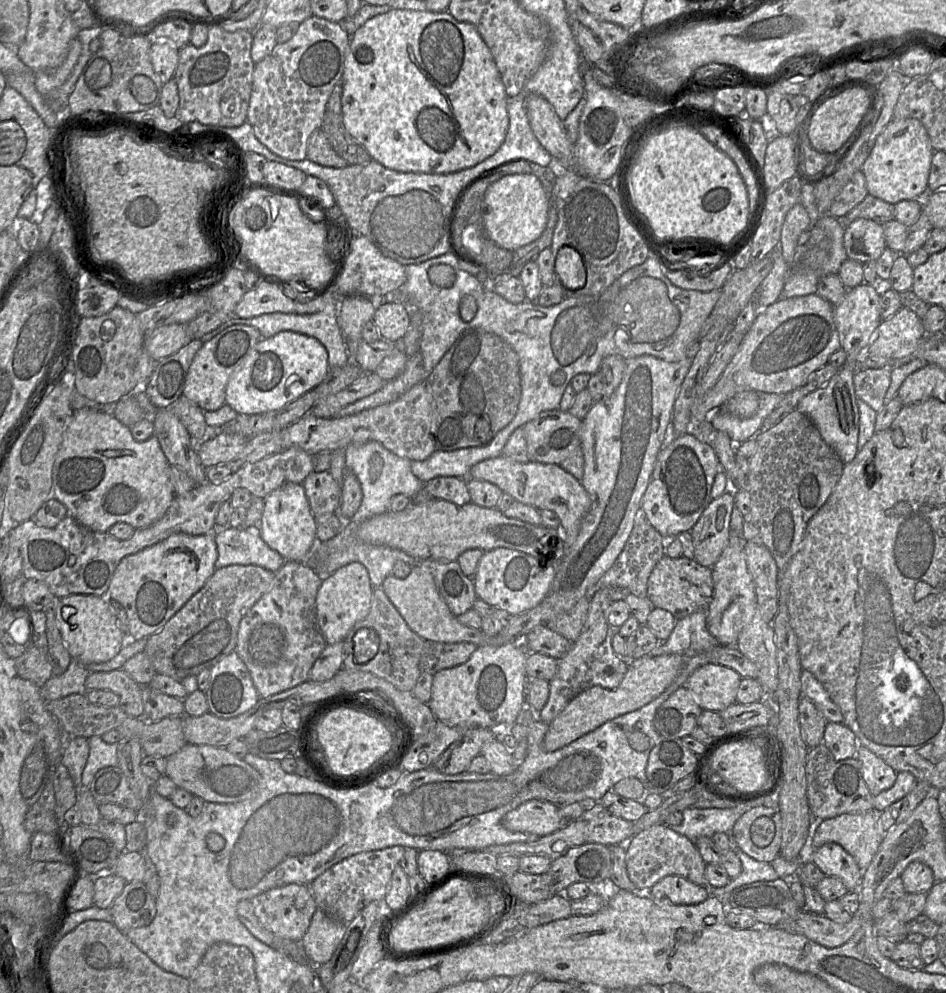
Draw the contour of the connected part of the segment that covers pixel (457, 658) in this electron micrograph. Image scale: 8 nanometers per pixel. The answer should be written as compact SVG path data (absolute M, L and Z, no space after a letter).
M425 640L419 662L420 671L434 675L442 669L463 664L477 647L469 642L443 643Z

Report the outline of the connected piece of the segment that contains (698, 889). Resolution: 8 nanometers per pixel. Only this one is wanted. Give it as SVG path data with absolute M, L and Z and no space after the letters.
M668 875L659 880L649 890L649 894L656 899L668 899L677 905L699 904L711 895L710 887L676 875Z

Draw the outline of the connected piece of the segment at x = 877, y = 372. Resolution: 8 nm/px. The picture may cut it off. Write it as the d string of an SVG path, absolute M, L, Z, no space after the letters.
M889 367L857 371L853 377L856 397L864 401L875 412L880 412L885 405L885 394L891 382Z

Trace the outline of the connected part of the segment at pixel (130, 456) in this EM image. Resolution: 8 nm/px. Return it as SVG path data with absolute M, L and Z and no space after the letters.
M90 408L73 410L73 414L64 429L62 442L52 469L52 497L68 509L68 515L84 527L93 531L107 532L112 525L118 522L125 522L134 529L145 528L157 522L164 515L175 497L170 466L156 436L152 435L147 440L138 442L133 438L130 427L122 424L110 412Z

